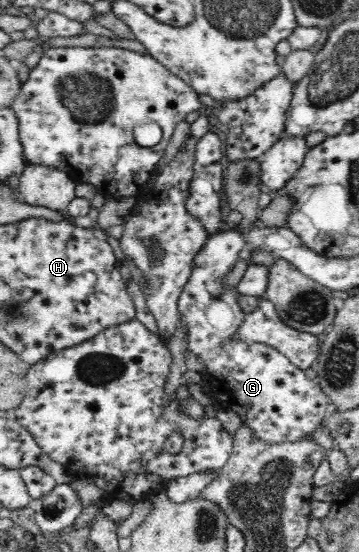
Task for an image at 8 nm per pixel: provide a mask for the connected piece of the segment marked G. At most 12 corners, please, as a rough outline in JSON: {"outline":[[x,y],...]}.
{"outline":[[243,232],[209,237],[178,298],[205,383],[264,444],[310,436],[332,409],[275,348],[233,338],[246,315],[225,276]]}

